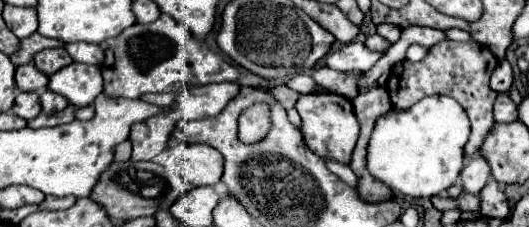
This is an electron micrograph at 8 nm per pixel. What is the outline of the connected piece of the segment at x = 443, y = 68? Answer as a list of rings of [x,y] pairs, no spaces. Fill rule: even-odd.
[[[443,39],[437,45],[433,45],[421,61],[411,63],[409,59],[403,59],[391,69],[387,81],[391,103],[395,109],[409,109],[413,103],[429,95],[451,95],[453,99],[457,99],[459,105],[467,111],[473,125],[469,143],[465,145],[465,157],[471,159],[481,149],[485,135],[495,125],[493,103],[497,99],[497,93],[489,87],[489,77],[491,71],[497,67],[497,63],[499,59],[485,45],[479,45],[477,41],[461,43]]]

